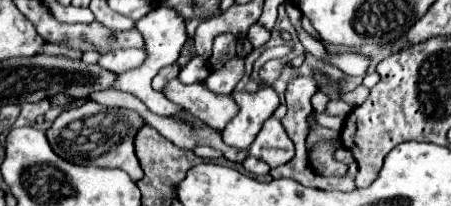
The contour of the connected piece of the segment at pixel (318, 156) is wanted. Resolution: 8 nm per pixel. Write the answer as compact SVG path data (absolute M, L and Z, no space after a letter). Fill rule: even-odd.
M333 139L331 142L320 140L317 146L314 146L310 155L310 164L315 172L323 176L345 176L347 174L347 164L337 162L333 158L333 152L341 146L339 139Z

